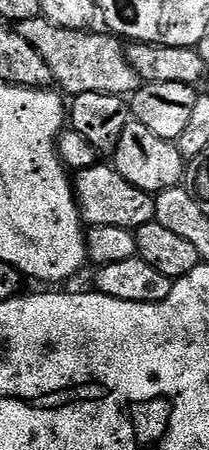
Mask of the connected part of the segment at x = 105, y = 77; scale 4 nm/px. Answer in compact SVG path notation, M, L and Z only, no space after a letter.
M45 17L24 21L20 25L20 31L25 35L28 45L32 45L36 49L36 53L40 53L44 57L44 61L48 61L48 65L56 76L57 86L67 96L130 97L140 86L138 75L134 72L130 62L126 60L123 44L109 34L106 34L107 36L93 35L90 29L62 27Z

